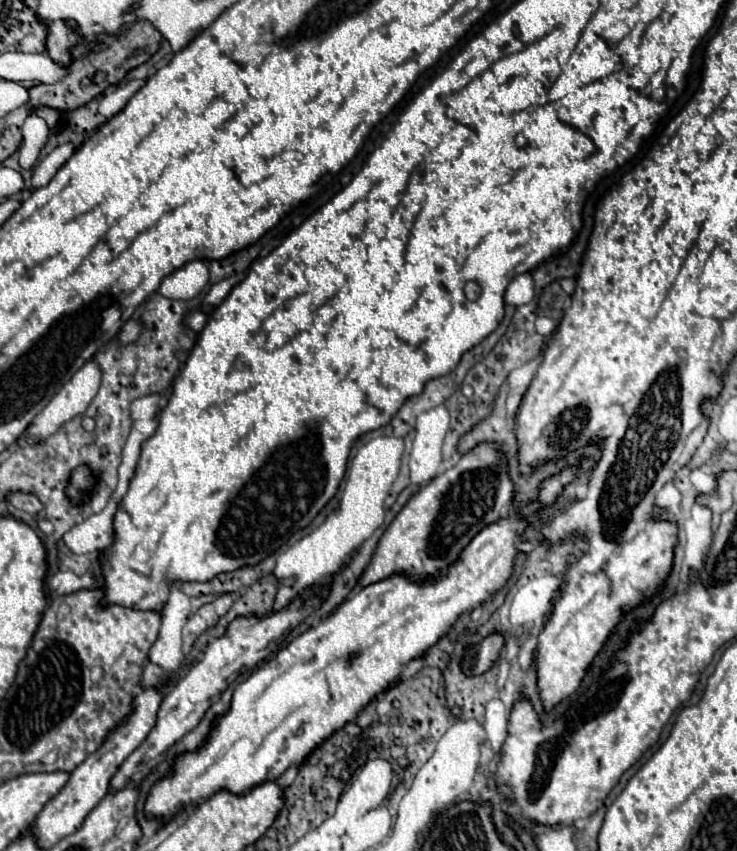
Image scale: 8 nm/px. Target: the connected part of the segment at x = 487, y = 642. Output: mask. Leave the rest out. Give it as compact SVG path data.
M492 632L486 638L482 638L478 644L478 654L474 658L474 664L470 668L472 676L480 676L488 672L500 660L504 646L506 646L506 638L500 632Z

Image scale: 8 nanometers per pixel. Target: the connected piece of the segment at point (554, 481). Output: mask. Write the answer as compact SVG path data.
M574 468L566 470L566 472L558 474L558 476L552 476L550 480L546 480L544 486L542 486L542 490L540 490L540 500L542 500L546 506L554 504L556 496L558 496L560 490L564 488L564 484L568 484L572 478L574 478Z

